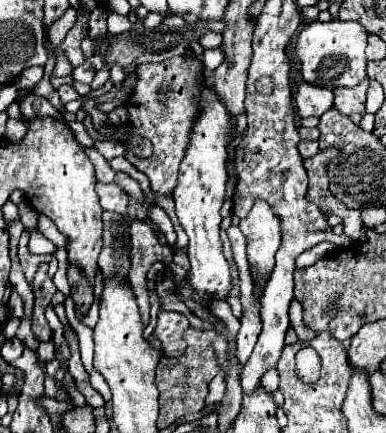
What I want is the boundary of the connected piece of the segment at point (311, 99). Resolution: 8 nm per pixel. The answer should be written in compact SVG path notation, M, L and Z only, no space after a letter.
M303 82L295 96L297 114L301 118L307 116L323 116L327 110L333 108L333 90L331 88L319 88L313 84Z

